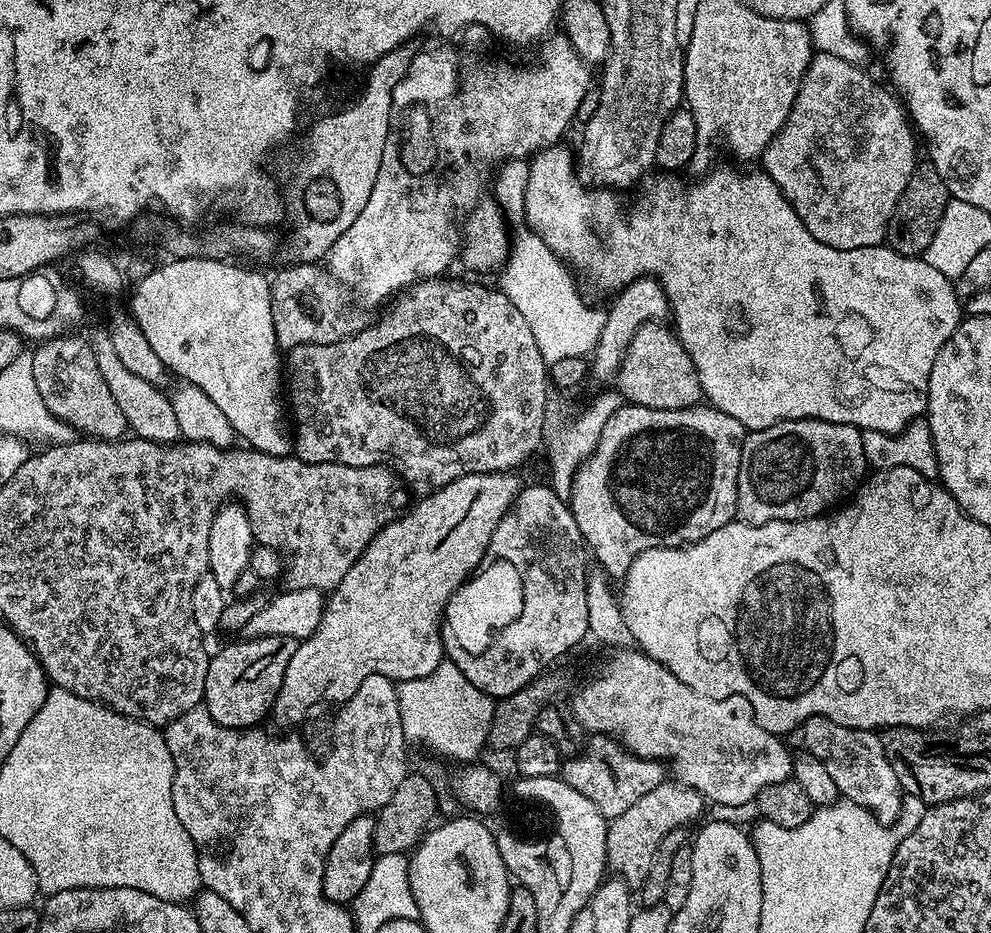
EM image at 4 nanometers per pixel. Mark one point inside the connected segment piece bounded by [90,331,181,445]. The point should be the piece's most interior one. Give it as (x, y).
(149, 413)

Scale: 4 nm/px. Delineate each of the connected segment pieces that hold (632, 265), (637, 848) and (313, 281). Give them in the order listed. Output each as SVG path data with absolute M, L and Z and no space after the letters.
M551 146L531 157L529 184L525 188L524 214L527 227L536 232L570 269L580 276L584 275L600 292L615 294L642 276L651 276L658 281L670 305L674 331L698 370L703 399L711 407L722 414L730 414L730 418L738 418L745 430L769 428L779 420L825 420L835 424L852 424L855 428L869 432L883 432L886 436L903 432L909 422L919 420L927 413L930 370L934 370L934 358L938 358L938 350L946 346L950 334L954 334L962 319L955 283L948 280L946 274L934 270L930 262L919 256L903 256L893 248L878 244L858 250L838 250L818 242L818 238L814 238L814 234L802 226L802 218L794 214L794 206L790 206L782 190L778 190L778 186L763 170L739 172L736 168L716 166L689 188L684 188L683 182L676 180L680 178L675 175L660 174L657 180L649 179L639 189L640 197L633 202L632 209L624 213L613 191L589 186L580 179L573 153L571 156L562 147Z
M679 782L659 784L654 790L650 790L650 794L638 798L638 802L630 806L630 810L625 810L618 814L618 818L610 821L606 834L608 868L616 871L613 873L629 886L638 886L646 882L650 862L654 862L654 854L660 849L662 838L666 838L670 830L691 825L691 820L699 821L700 811L704 807L706 801L698 790Z
M292 262L289 268L284 268L276 277L271 277L270 290L270 306L273 312L274 334L277 336L277 342L281 349L287 350L290 348L297 348L298 346L306 346L307 344L333 344L334 342L342 342L346 337L351 336L354 332L359 332L361 328L365 327L366 320L363 320L356 312L348 312L348 300L350 301L349 293L346 291L344 285L339 284L332 276L328 275L327 269L316 262Z

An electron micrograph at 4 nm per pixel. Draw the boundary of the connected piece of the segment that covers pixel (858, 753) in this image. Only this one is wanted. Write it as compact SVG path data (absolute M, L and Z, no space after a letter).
M812 716L802 725L803 732L803 747L826 766L843 799L870 809L884 824L890 826L896 822L904 794L877 731L843 728L825 716Z

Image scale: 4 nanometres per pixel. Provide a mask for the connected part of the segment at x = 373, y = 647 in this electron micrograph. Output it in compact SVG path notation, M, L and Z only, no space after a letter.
M515 471L511 472L487 472L486 474L466 474L446 486L437 488L435 492L425 495L423 498L411 505L403 514L393 518L385 528L378 533L366 546L366 550L354 562L347 571L342 582L330 592L327 597L322 622L318 622L318 630L305 640L299 641L293 650L293 656L290 658L289 666L286 667L286 674L282 678L282 686L278 690L276 700L272 703L271 719L276 719L280 724L295 724L300 726L304 722L304 715L312 706L324 704L327 706L343 706L347 700L354 698L358 686L366 682L366 678L371 676L385 676L387 680L399 682L401 680L413 680L414 678L426 678L440 661L445 659L444 643L440 637L440 625L444 618L444 607L446 602L450 602L452 595L468 581L468 577L475 573L479 568L486 550L490 546L490 538L498 526L498 522L512 508L512 503L516 501L516 495L519 494L522 487L522 481L516 477Z

